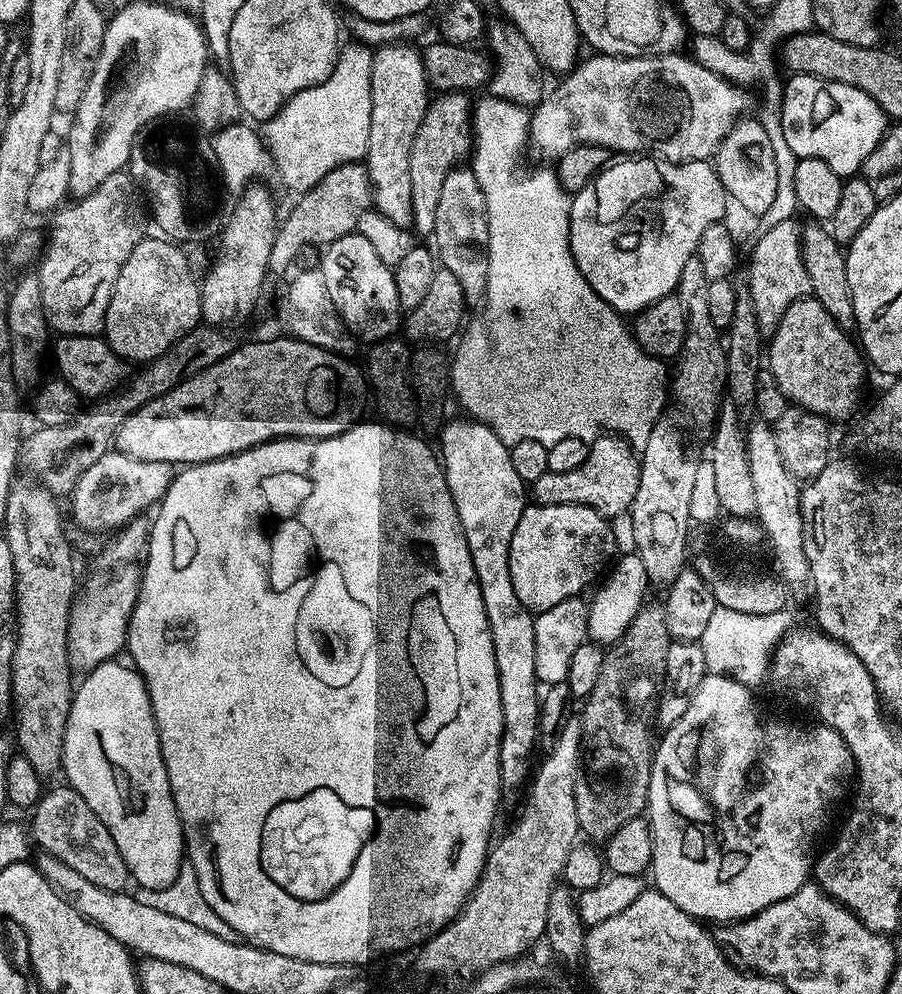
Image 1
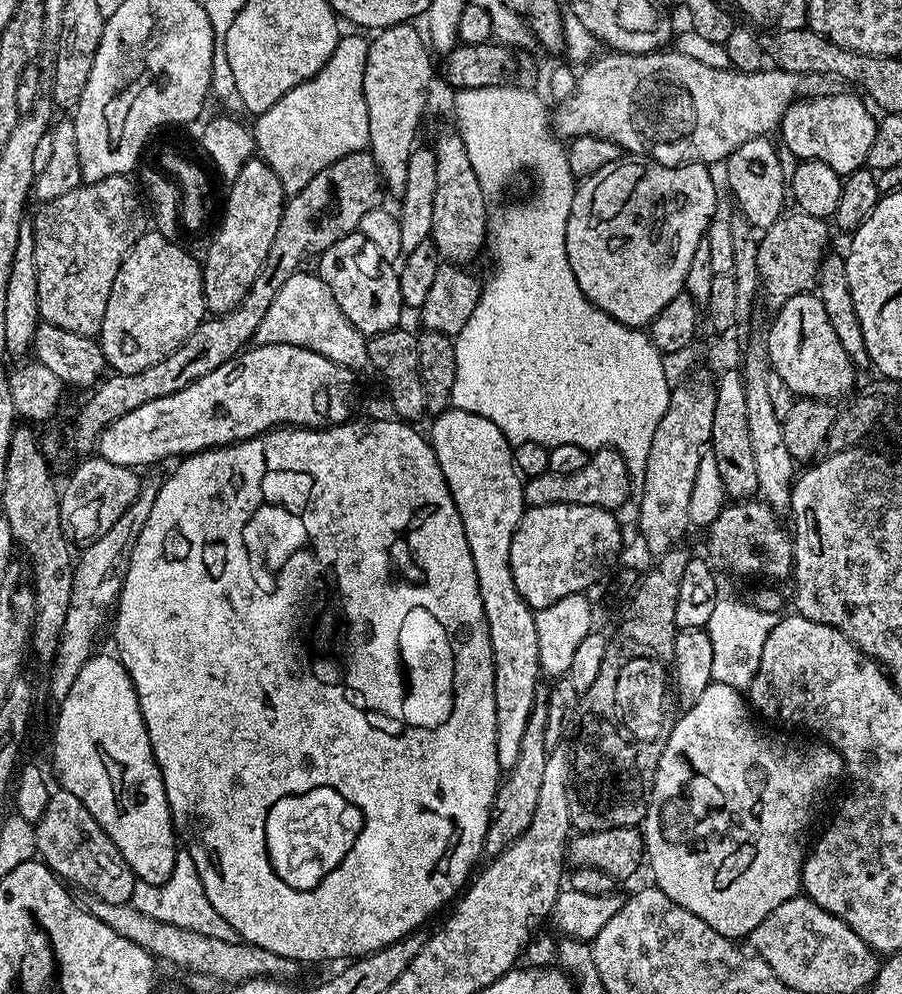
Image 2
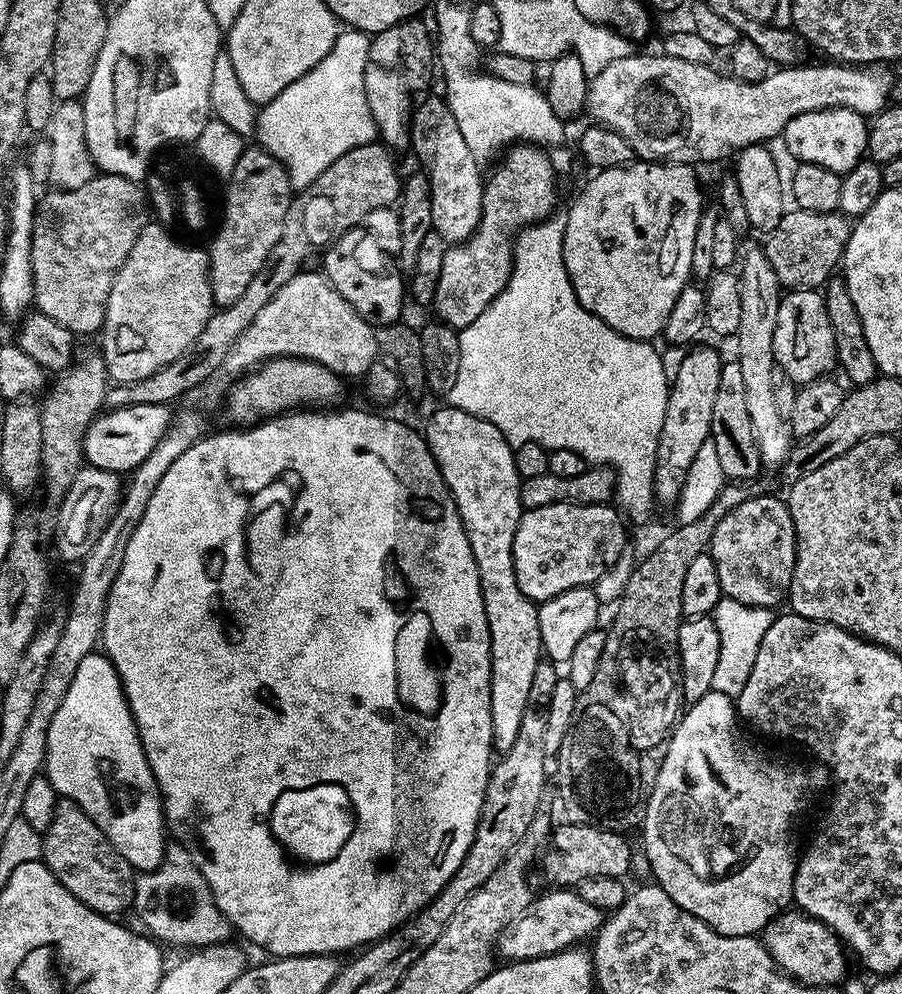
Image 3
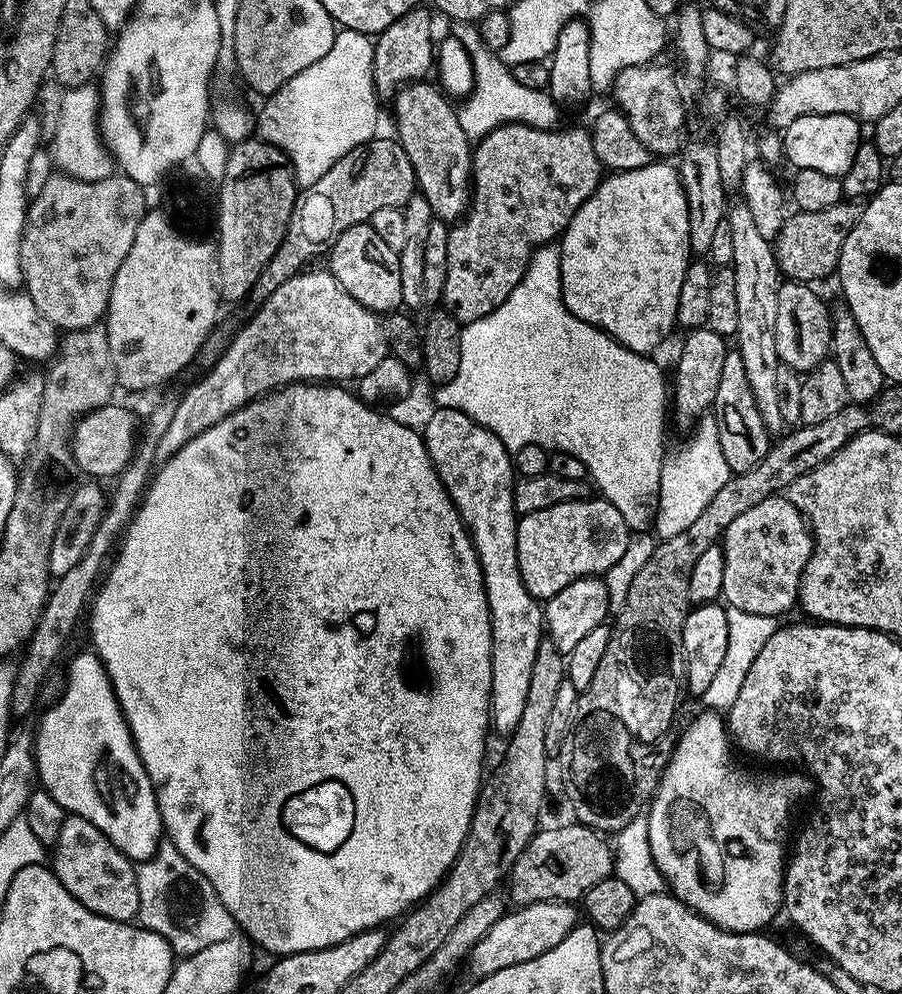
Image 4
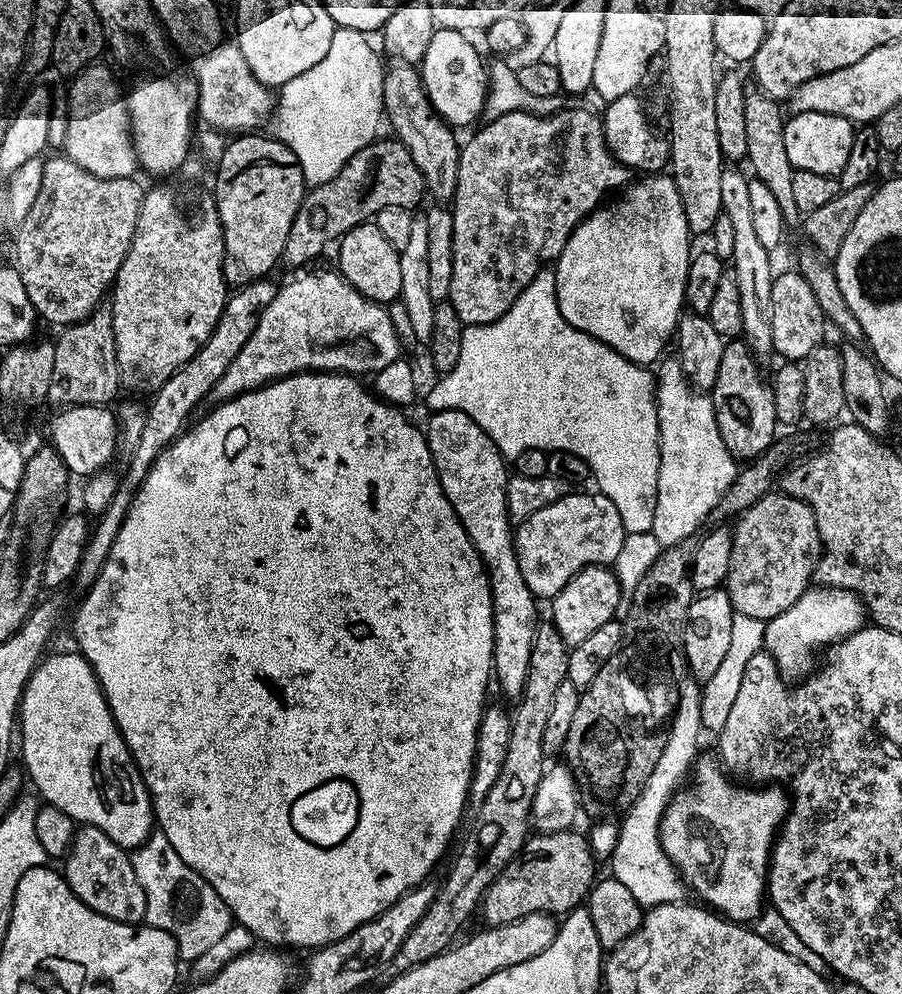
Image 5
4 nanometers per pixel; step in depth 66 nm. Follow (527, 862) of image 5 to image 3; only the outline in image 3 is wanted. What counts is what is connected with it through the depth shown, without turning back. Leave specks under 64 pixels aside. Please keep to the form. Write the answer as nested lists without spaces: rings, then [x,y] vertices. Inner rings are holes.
[[[589,824],[564,825],[553,831],[542,855],[538,860],[538,868],[544,871],[549,885],[578,886],[586,878],[602,878],[603,876],[627,877],[632,872],[634,849],[628,845],[629,837],[622,832],[611,832],[605,828],[595,828]]]

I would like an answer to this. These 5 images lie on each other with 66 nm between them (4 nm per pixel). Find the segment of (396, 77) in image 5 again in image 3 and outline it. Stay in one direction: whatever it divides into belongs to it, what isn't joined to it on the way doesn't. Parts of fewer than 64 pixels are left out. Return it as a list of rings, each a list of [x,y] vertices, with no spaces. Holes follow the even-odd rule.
[[[432,96],[415,105],[410,125],[410,152],[420,159],[423,175],[430,182],[430,218],[432,231],[451,246],[460,244],[478,226],[482,218],[482,194],[485,177],[480,176],[481,161],[470,154],[470,149],[462,139],[462,130],[450,114],[450,106],[444,98]]]

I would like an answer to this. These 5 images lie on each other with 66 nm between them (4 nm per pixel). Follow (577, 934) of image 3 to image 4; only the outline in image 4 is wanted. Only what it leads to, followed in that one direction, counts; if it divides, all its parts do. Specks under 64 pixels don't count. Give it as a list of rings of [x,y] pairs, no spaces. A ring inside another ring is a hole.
[[[543,900],[505,911],[504,915],[498,918],[498,922],[494,922],[494,926],[490,926],[490,930],[486,930],[486,934],[482,934],[480,941],[472,947],[466,968],[468,967],[472,978],[483,978],[490,974],[498,974],[498,970],[506,970],[506,966],[530,962],[538,958],[538,954],[554,950],[554,946],[558,946],[558,942],[562,942],[562,938],[566,938],[566,934],[574,930],[576,923],[577,905],[567,900]]]

